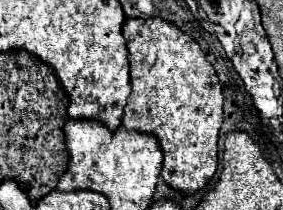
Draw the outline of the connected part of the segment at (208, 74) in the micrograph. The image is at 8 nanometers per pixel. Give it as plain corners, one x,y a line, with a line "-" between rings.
131,18
123,24
131,64
131,96
123,126
153,132
163,150
163,180
181,194
205,188
217,170
217,138
223,124
223,94
213,66
199,44
161,18

